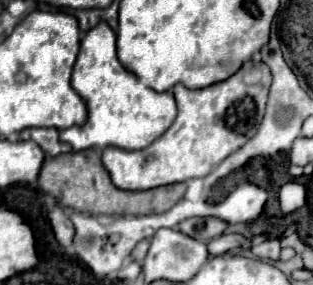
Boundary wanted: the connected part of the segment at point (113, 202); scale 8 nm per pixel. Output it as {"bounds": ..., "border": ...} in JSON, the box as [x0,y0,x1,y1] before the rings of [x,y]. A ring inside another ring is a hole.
{"bounds":[39,150,187,214],"border":[[[81,150],[81,152],[69,152],[65,156],[47,158],[41,168],[39,186],[43,192],[55,196],[55,200],[61,206],[85,210],[91,214],[167,212],[173,204],[177,204],[185,196],[185,190],[187,190],[187,184],[171,184],[165,188],[151,188],[149,192],[125,192],[109,180],[109,172],[105,172],[105,166],[101,164],[101,156],[97,150]],[[53,188],[55,188],[55,192],[53,192]]]}

